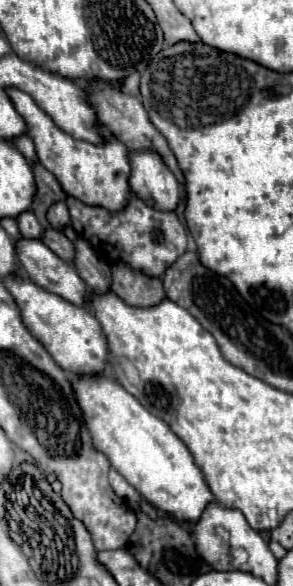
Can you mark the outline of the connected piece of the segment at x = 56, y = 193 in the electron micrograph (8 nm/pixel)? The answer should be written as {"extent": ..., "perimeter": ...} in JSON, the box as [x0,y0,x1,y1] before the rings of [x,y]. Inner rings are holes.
{"extent":[31,162,65,228],"perimeter":[[[35,162],[31,166],[33,170],[33,176],[35,176],[35,196],[33,196],[33,212],[37,216],[38,221],[45,228],[49,227],[46,213],[47,208],[53,204],[53,202],[59,202],[59,200],[65,200],[65,192],[61,190],[59,182],[55,180],[55,176],[45,170],[39,162]]]}

